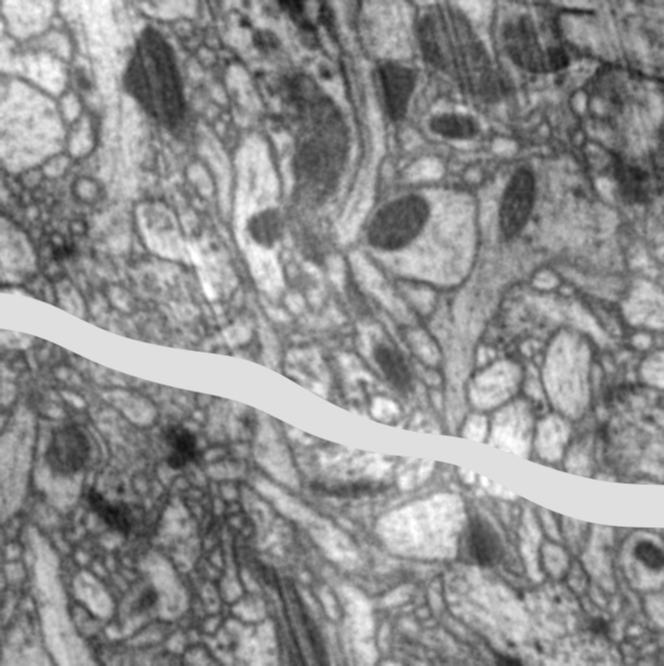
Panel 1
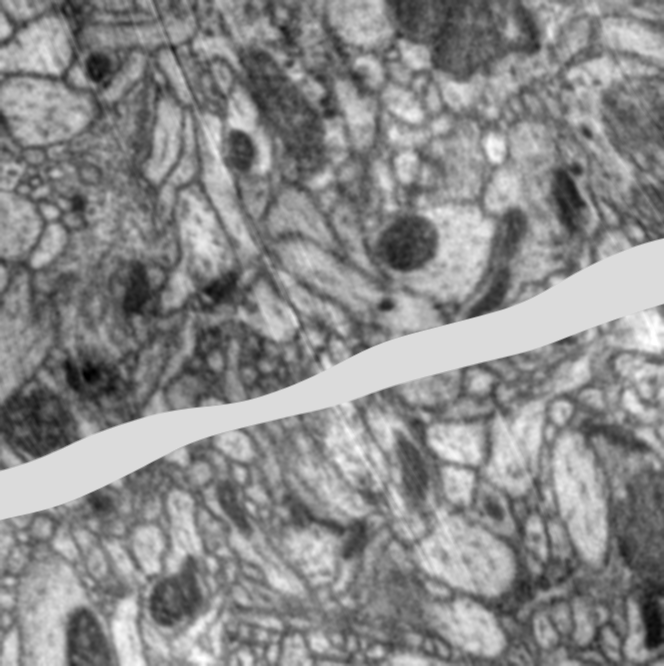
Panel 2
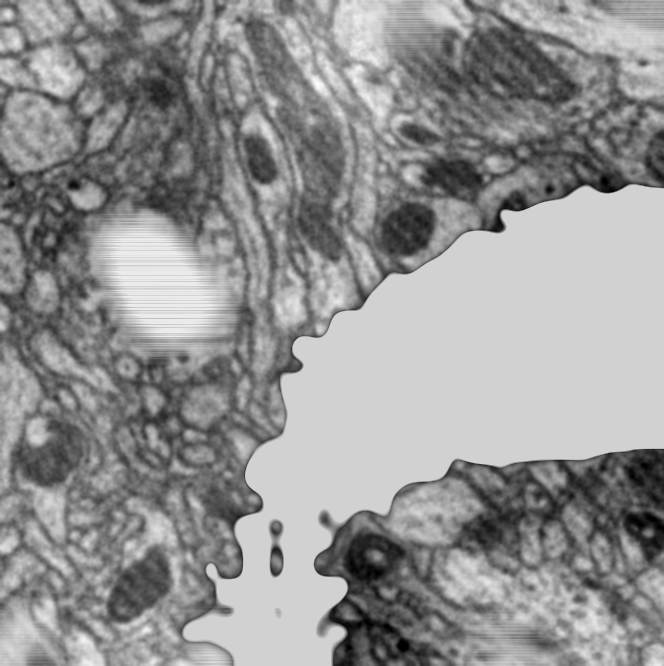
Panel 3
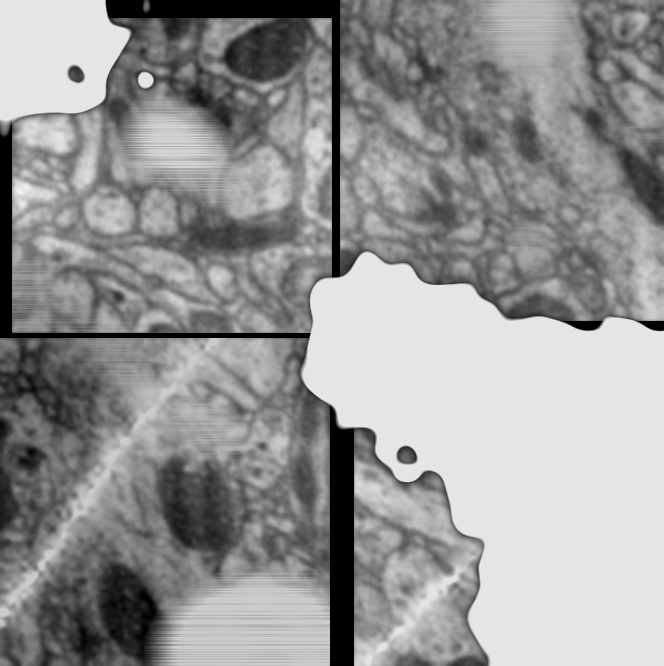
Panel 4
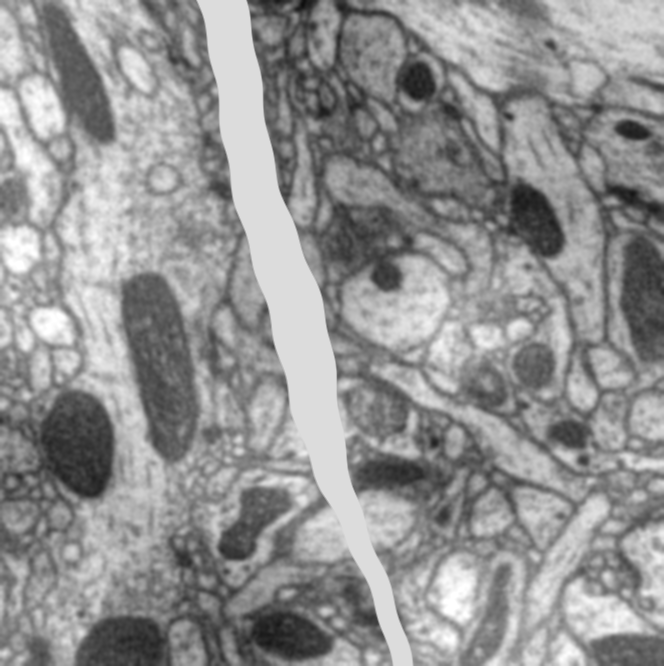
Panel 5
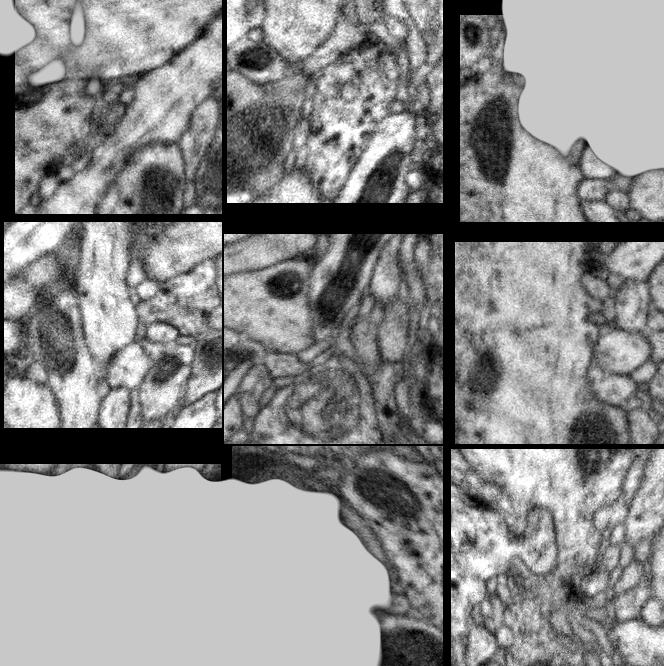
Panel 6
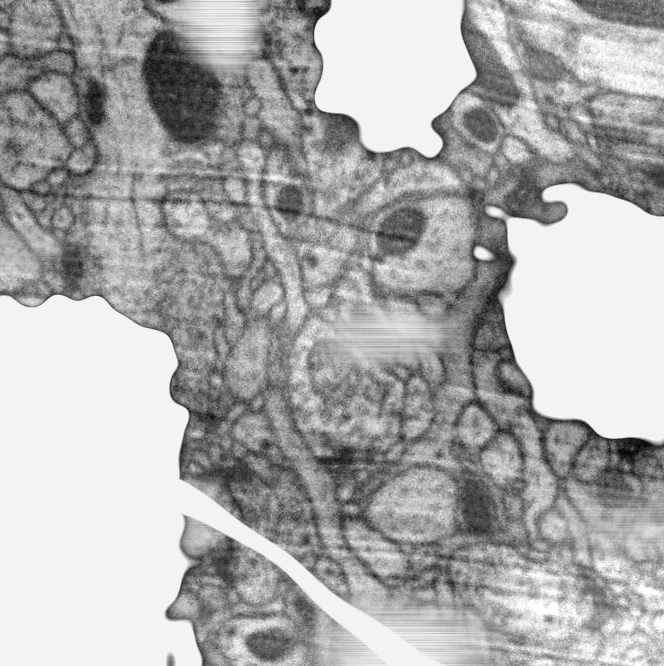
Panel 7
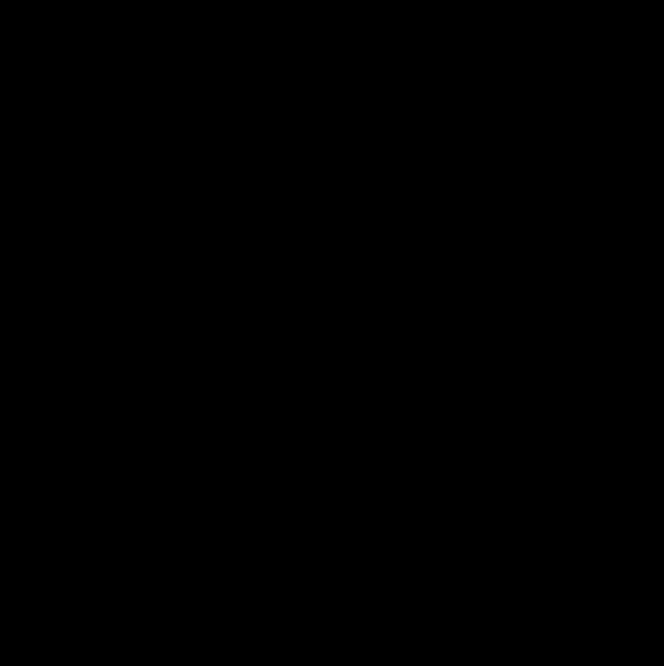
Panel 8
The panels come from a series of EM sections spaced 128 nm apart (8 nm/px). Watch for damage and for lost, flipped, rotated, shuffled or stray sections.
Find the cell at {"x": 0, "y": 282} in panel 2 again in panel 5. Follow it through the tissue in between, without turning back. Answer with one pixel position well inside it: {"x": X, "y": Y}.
{"x": 54, "y": 326}

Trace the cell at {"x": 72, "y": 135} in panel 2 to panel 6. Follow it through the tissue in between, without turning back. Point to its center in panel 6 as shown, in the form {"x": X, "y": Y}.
{"x": 663, "y": 182}

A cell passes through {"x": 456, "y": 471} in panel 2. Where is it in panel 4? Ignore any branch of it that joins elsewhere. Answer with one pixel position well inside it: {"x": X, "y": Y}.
{"x": 180, "y": 270}

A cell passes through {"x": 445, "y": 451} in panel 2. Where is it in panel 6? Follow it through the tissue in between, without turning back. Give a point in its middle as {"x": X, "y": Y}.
{"x": 132, "y": 367}

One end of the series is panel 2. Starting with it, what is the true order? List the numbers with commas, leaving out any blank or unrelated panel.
2, 3, 1, 7, 6, 4, 5

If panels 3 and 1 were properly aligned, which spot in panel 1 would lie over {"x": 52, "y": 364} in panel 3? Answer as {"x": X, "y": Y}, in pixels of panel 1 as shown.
{"x": 67, "y": 377}

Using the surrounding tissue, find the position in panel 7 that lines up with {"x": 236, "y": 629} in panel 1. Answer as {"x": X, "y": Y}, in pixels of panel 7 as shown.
{"x": 244, "y": 618}

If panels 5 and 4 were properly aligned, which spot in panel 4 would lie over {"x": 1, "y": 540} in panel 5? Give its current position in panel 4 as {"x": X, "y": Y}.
{"x": 229, "y": 382}

